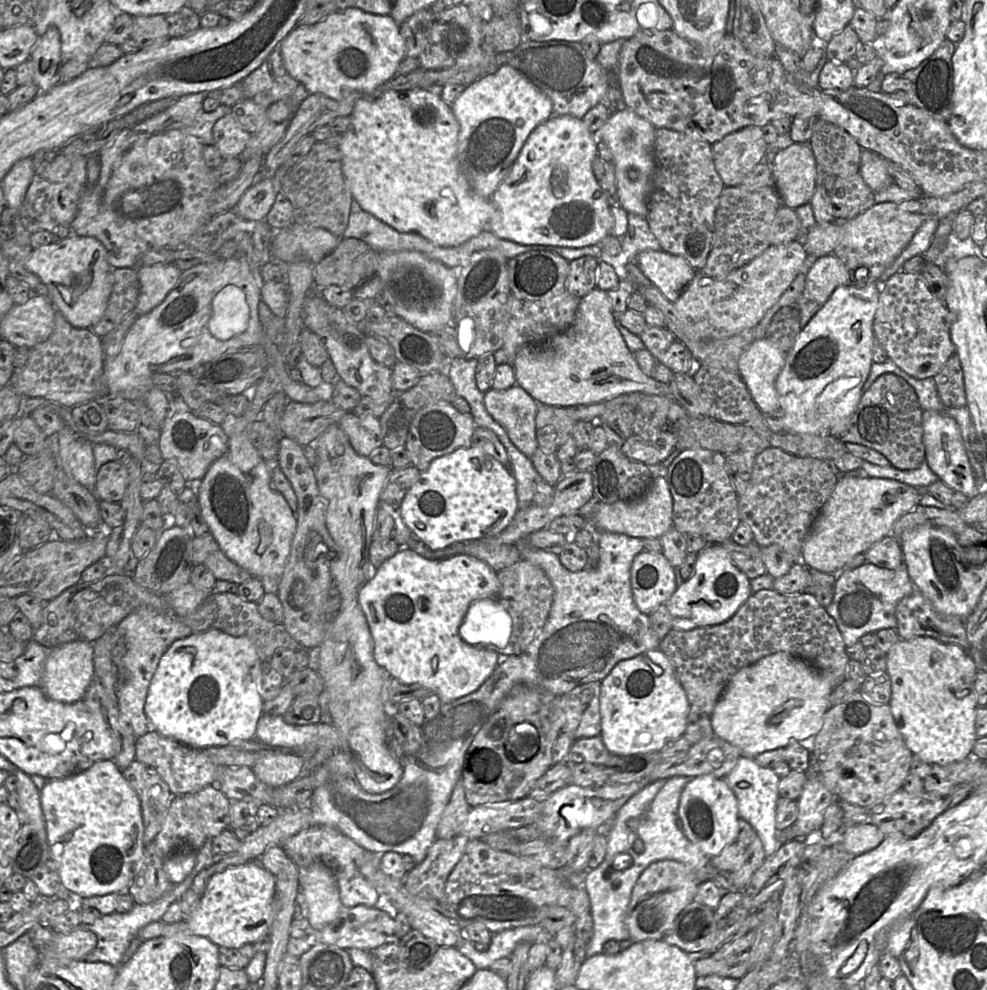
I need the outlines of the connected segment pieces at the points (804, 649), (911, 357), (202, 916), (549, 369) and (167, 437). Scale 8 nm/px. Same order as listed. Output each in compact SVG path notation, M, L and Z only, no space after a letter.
M774 590L752 593L728 621L689 631L672 629L659 648L671 662L691 705L711 715L731 677L760 659L784 652L823 672L835 688L847 678L849 657L832 617L812 594L782 595Z
M900 271L881 283L873 330L876 340L900 369L916 379L933 378L955 354L950 337L951 314L935 297L921 273Z
M258 860L228 867L211 875L198 906L184 920L170 924L161 920L151 922L139 931L137 937L145 941L190 932L210 939L218 947L239 948L252 944L271 932L275 885L276 877Z
M598 287L580 299L572 325L539 345L522 347L513 364L516 384L527 391L537 402L551 406L574 406L605 402L622 394L640 392L655 396L670 396L669 383L659 382L640 370L615 324L608 293Z
M181 407L178 411L172 411L162 424L158 444L164 461L177 465L187 482L197 485L210 465L228 452L229 436L222 425L214 424Z

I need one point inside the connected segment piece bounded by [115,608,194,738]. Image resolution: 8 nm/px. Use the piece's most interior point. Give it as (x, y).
(147, 633)

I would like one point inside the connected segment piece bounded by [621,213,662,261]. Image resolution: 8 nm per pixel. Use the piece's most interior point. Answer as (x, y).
(638, 238)

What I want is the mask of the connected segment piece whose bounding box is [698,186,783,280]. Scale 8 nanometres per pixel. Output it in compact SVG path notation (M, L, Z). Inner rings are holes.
M724 186L715 212L712 247L705 265L698 271L720 280L760 255L770 246L768 233L781 205L775 187L748 190L741 186Z

